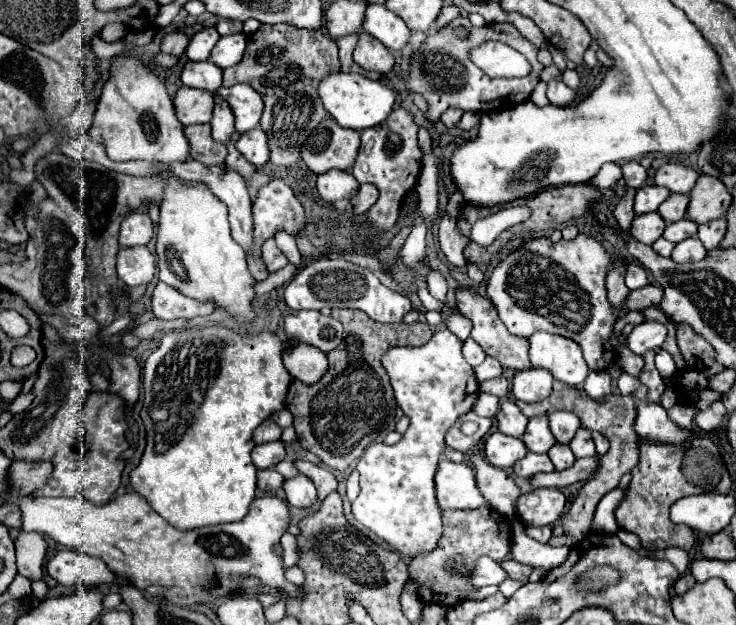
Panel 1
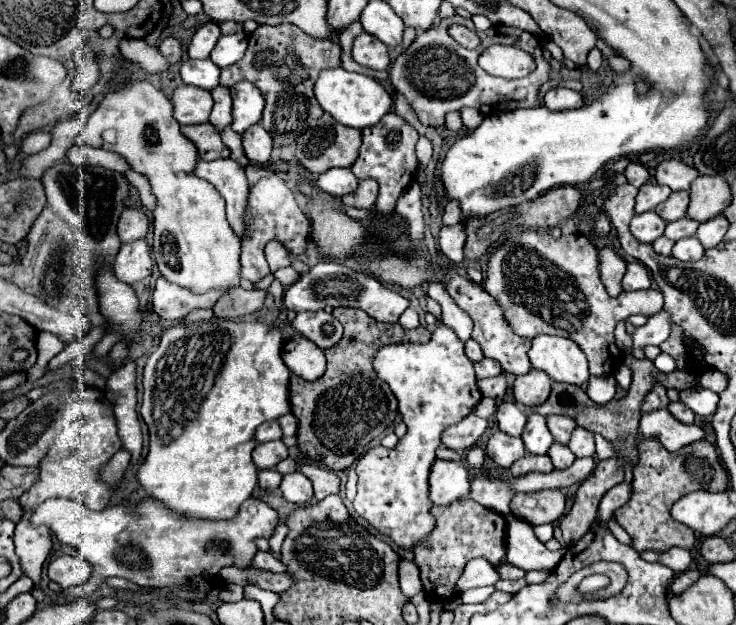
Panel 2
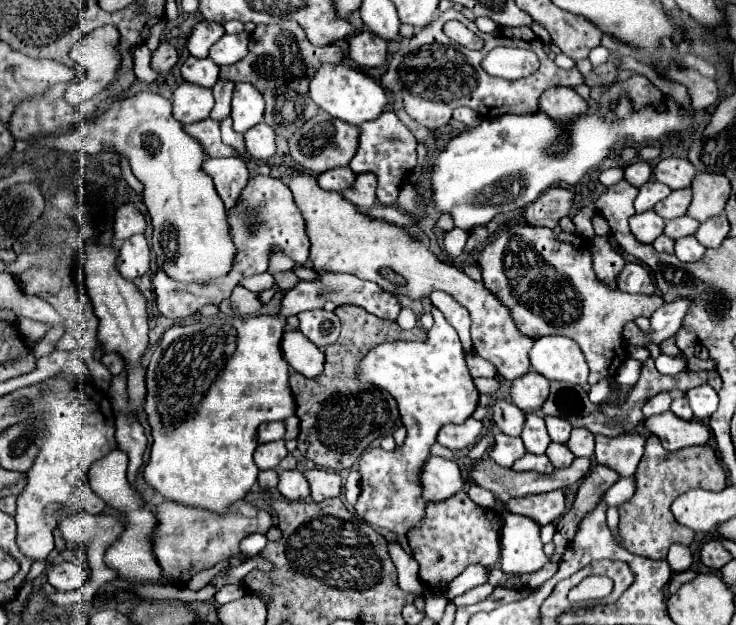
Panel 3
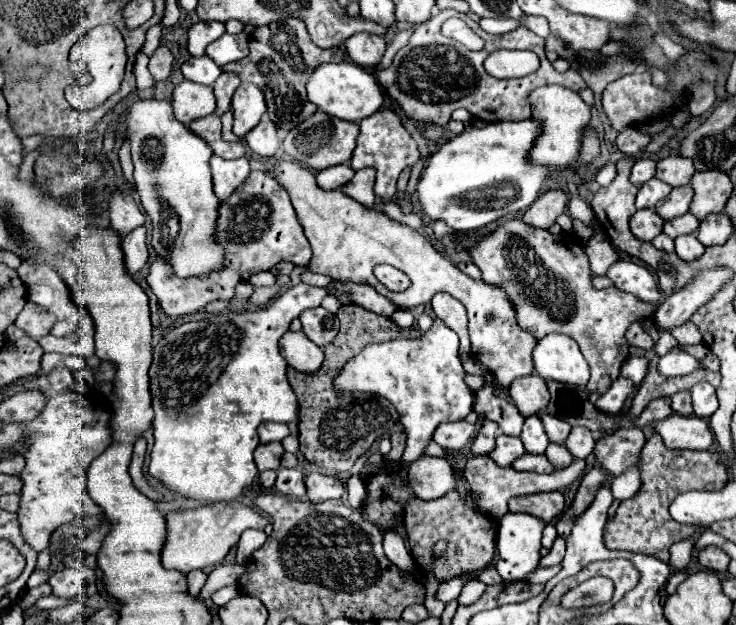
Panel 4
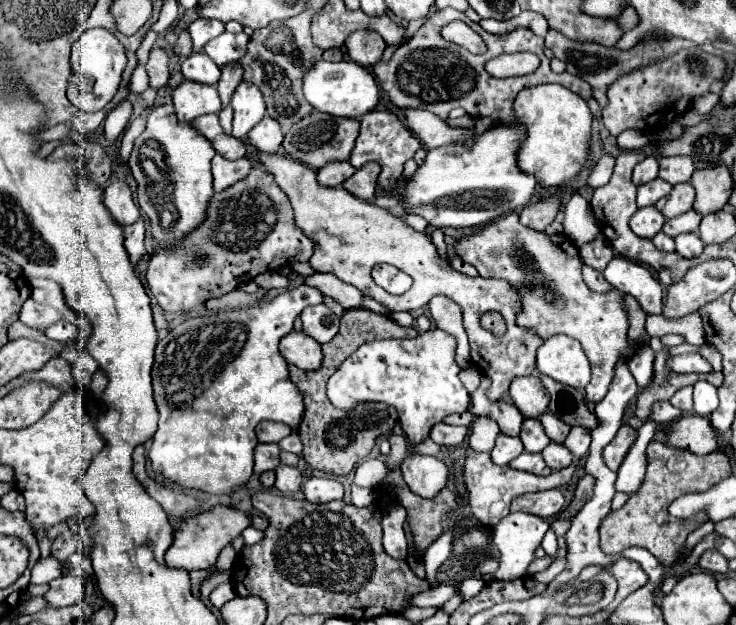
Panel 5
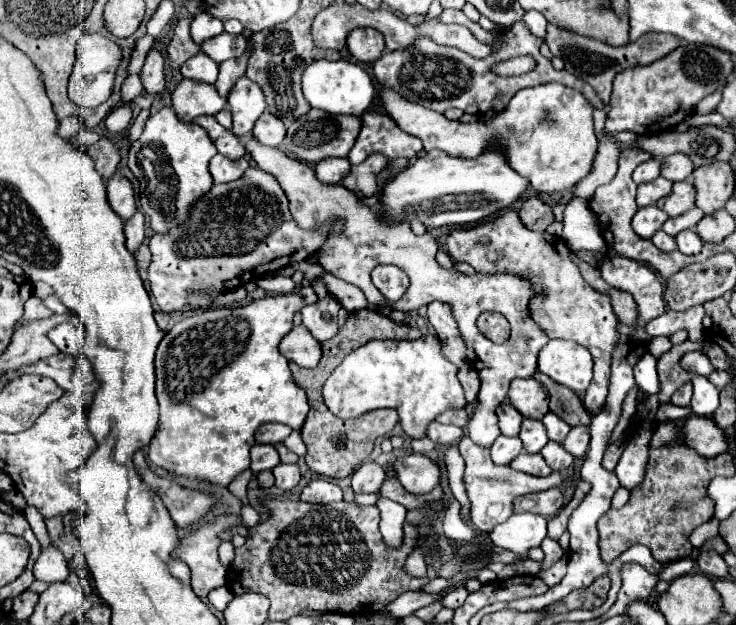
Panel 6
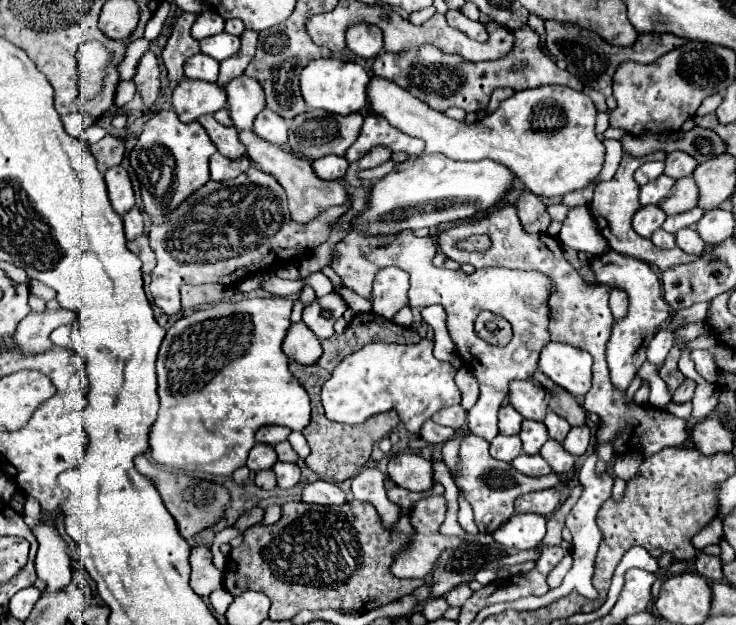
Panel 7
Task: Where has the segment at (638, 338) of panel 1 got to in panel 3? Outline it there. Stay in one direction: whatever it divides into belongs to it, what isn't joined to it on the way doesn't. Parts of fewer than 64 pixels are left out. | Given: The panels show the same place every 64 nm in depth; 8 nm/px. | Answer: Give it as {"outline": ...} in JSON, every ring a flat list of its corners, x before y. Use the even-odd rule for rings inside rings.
{"outline":[[676,298,674,302,666,302,660,310,656,310,652,316,650,316,650,322,652,322,652,342,660,344,664,342,666,338,674,336,674,332,678,332,684,316,688,314,690,306,692,306,692,298]]}

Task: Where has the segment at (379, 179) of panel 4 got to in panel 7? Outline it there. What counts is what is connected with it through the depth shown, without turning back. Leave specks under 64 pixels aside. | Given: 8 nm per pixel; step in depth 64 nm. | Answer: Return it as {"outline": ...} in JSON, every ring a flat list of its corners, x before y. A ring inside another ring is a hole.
{"outline":[[370,114,364,118,364,126,362,132,358,136,358,140,348,148,346,152,346,160,354,162,360,160,360,156,364,156,372,146,388,146,392,148,392,152,408,152,410,156,418,156,424,152,424,142,418,138,412,138,404,132,400,132,398,128,390,126,382,116]]}

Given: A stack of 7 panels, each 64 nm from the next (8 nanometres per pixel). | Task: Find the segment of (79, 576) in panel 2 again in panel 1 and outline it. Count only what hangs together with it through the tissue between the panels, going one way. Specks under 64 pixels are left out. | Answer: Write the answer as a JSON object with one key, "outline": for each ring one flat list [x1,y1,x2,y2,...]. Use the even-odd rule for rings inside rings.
{"outline":[[76,550,58,552,48,564,48,574,62,586,94,586,94,584,114,584,116,576,106,568,102,560,84,556]]}

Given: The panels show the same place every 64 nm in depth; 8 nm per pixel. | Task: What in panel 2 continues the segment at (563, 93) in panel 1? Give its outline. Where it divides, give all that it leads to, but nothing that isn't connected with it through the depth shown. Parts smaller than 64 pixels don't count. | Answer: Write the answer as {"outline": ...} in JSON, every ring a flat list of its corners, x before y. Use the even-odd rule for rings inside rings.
{"outline":[[552,88,544,94,544,106,552,112,564,112,584,106,582,94,570,90,570,88]]}

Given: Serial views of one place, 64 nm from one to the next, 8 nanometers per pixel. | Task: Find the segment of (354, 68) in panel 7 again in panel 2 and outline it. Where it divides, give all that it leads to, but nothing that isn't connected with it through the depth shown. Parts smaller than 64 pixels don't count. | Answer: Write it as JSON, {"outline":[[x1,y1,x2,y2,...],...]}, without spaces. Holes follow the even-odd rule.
{"outline":[[342,66,320,72,320,76,314,84,314,96,324,112,328,112,340,124,346,124,352,128,364,128,364,126,372,126,372,124,380,122,380,118,392,106,392,98,380,82,376,82,374,78,364,76,364,74,346,72]]}

